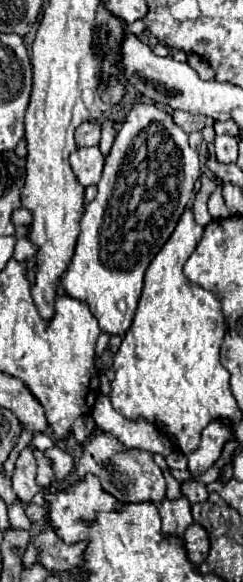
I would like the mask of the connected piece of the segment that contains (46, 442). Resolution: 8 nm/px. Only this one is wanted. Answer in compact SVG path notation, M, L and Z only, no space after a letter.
M43 433L35 434L35 436L31 441L31 447L41 451L45 451L55 446L56 446L56 441Z

